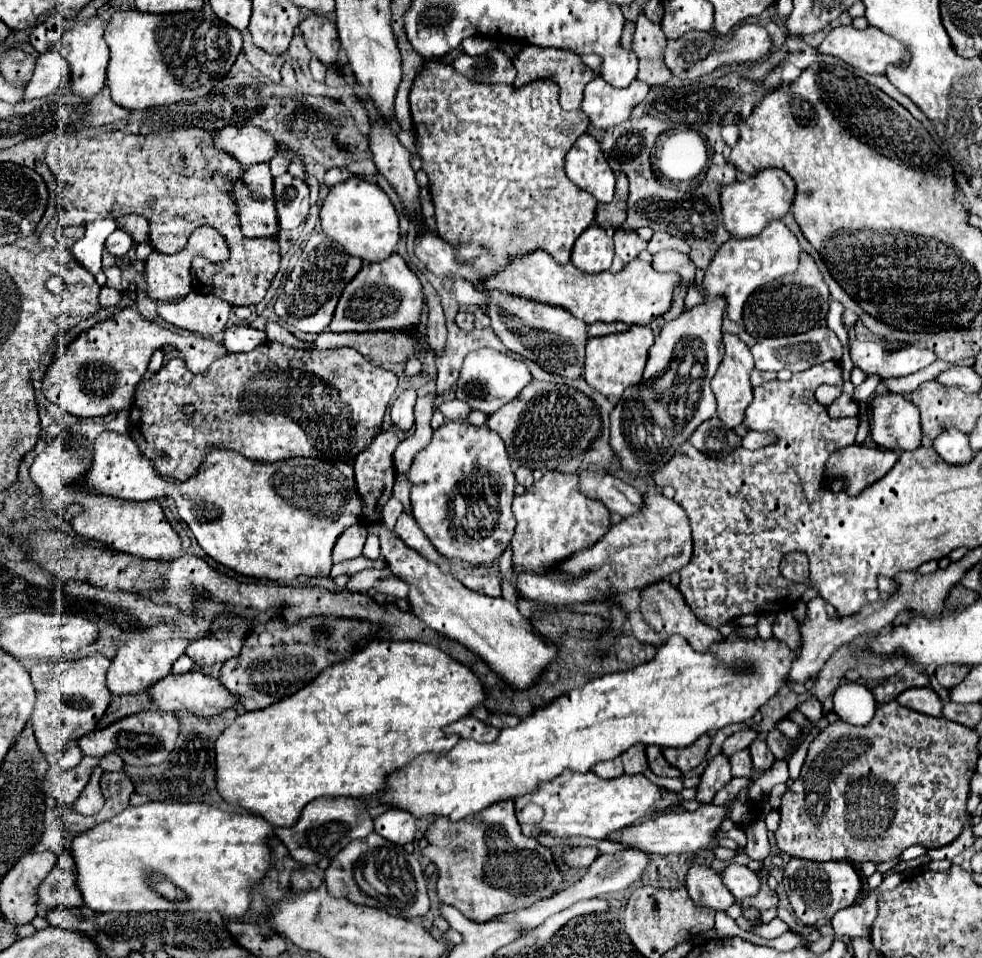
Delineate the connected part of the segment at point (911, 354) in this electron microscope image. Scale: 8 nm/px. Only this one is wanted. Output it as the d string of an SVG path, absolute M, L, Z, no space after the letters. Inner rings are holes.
M853 331L849 333L849 341L851 341L851 361L863 373L867 375L877 373L883 379L905 377L937 361L937 355L933 351L919 347L907 347L897 353L885 353L881 343L859 341Z

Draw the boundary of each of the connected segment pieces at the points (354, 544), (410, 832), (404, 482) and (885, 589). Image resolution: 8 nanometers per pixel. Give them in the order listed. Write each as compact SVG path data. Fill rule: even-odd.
M363 523L353 525L351 529L347 529L339 537L339 541L337 541L335 549L333 549L333 563L341 563L345 559L359 557L361 551L363 551L363 545L365 545L365 537L367 537L367 529L365 529Z
M387 809L373 819L373 831L391 843L405 845L415 839L415 819L409 813Z
M398 474L396 476L396 481L393 487L393 496L403 503L403 511L405 511L407 515L411 515L411 503L409 503L409 497L412 486L411 482L408 479L405 479L405 475Z
M879 577L879 593L883 599L889 599L897 591L897 583L887 577Z

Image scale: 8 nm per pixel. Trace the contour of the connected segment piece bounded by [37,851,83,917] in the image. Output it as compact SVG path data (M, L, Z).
M69 851L59 855L53 871L43 879L37 891L37 915L45 917L55 907L81 907L81 895L77 895L73 887L73 861Z

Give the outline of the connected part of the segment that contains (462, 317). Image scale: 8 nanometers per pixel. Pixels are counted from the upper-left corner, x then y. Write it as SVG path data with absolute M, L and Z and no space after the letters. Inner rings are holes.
M459 311L459 315L457 315L457 325L463 329L463 331L473 331L475 329L475 317L473 317L473 313L467 313L467 311Z

